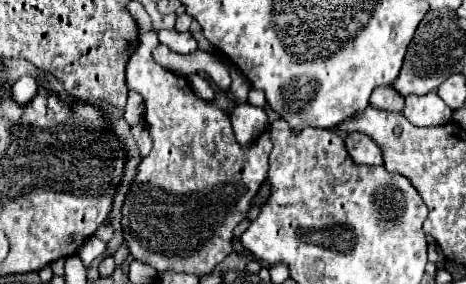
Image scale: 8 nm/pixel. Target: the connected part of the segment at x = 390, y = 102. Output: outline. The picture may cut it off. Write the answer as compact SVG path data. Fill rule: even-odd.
M392 87L376 89L376 93L372 93L372 97L370 97L370 105L376 109L384 109L384 111L402 111L404 97L400 93L396 93Z

